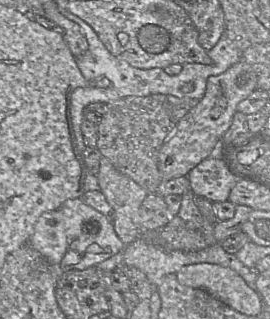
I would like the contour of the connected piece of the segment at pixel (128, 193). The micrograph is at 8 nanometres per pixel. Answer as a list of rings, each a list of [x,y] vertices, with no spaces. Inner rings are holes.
[[[104,156],[101,157],[100,169],[96,176],[98,178],[100,191],[103,193],[115,212],[113,226],[117,236],[125,245],[131,244],[142,234],[142,226],[140,224],[140,207],[148,195],[148,192],[133,179],[118,171]]]

